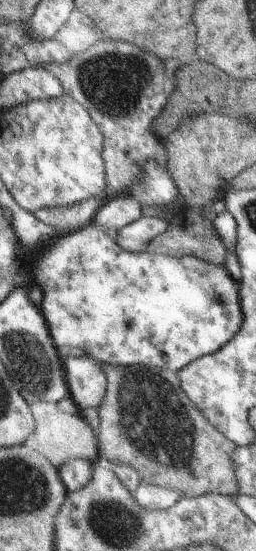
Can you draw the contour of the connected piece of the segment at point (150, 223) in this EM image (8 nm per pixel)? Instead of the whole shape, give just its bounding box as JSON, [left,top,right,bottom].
[116,213,171,252]

